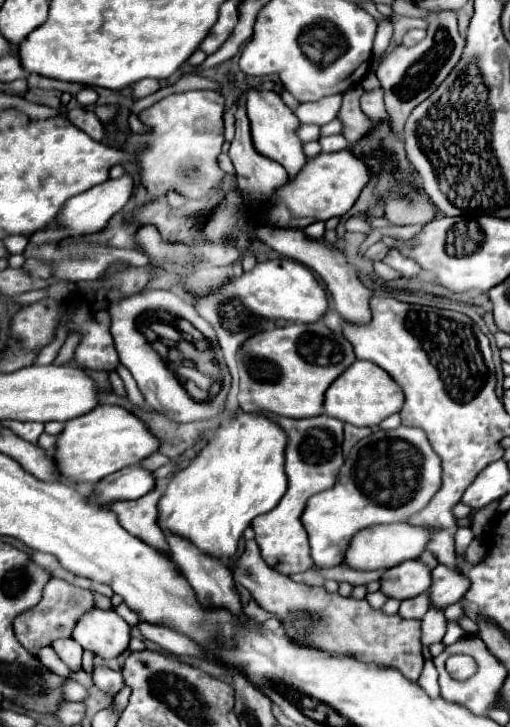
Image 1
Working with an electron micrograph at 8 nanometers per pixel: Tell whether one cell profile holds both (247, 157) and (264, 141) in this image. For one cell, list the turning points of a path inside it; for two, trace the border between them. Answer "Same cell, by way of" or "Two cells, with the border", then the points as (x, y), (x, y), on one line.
Two cells, with the border (246, 107), (246, 113), (250, 122), (250, 137), (253, 139), (254, 149), (257, 149), (259, 154), (263, 154), (263, 156), (281, 164), (288, 174)

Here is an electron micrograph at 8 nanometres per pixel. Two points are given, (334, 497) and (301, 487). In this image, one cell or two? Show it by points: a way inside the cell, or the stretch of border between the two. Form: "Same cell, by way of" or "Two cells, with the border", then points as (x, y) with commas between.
Two cells, with the border (314, 567), (307, 530), (303, 526), (301, 516), (311, 496), (335, 486), (338, 471), (341, 471), (341, 466), (343, 466), (345, 459)

